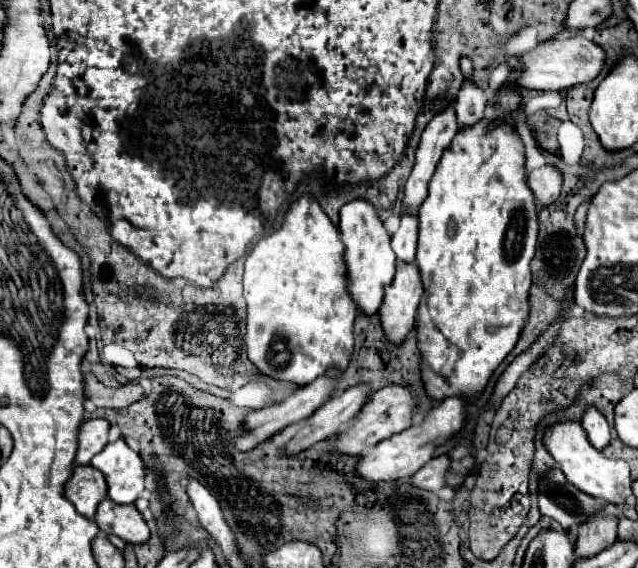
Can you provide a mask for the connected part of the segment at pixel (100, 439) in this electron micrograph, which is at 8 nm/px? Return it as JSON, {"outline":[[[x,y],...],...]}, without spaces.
{"outline":[[[91,419],[81,425],[77,437],[77,455],[75,465],[89,465],[89,461],[107,445],[109,441],[109,423],[105,419]]]}

